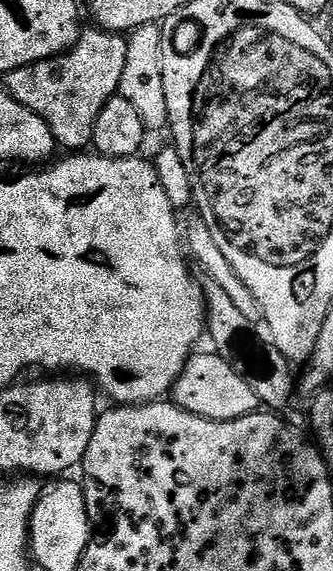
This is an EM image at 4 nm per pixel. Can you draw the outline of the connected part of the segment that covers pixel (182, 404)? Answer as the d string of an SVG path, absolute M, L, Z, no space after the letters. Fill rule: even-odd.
M196 351L185 362L173 387L173 403L178 408L189 410L189 414L217 422L245 418L260 411L261 405L257 394L253 394L253 386L249 386L249 382L245 382L229 362L225 362L225 358L215 355L214 351L206 351Z

